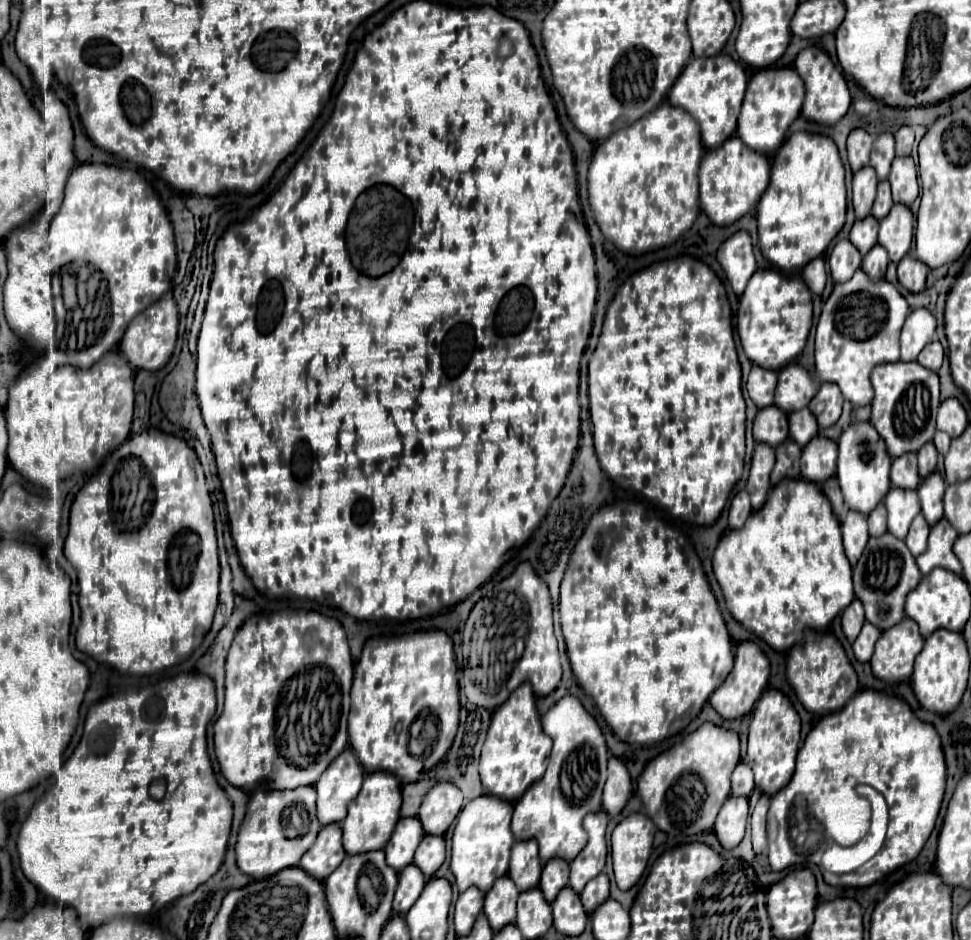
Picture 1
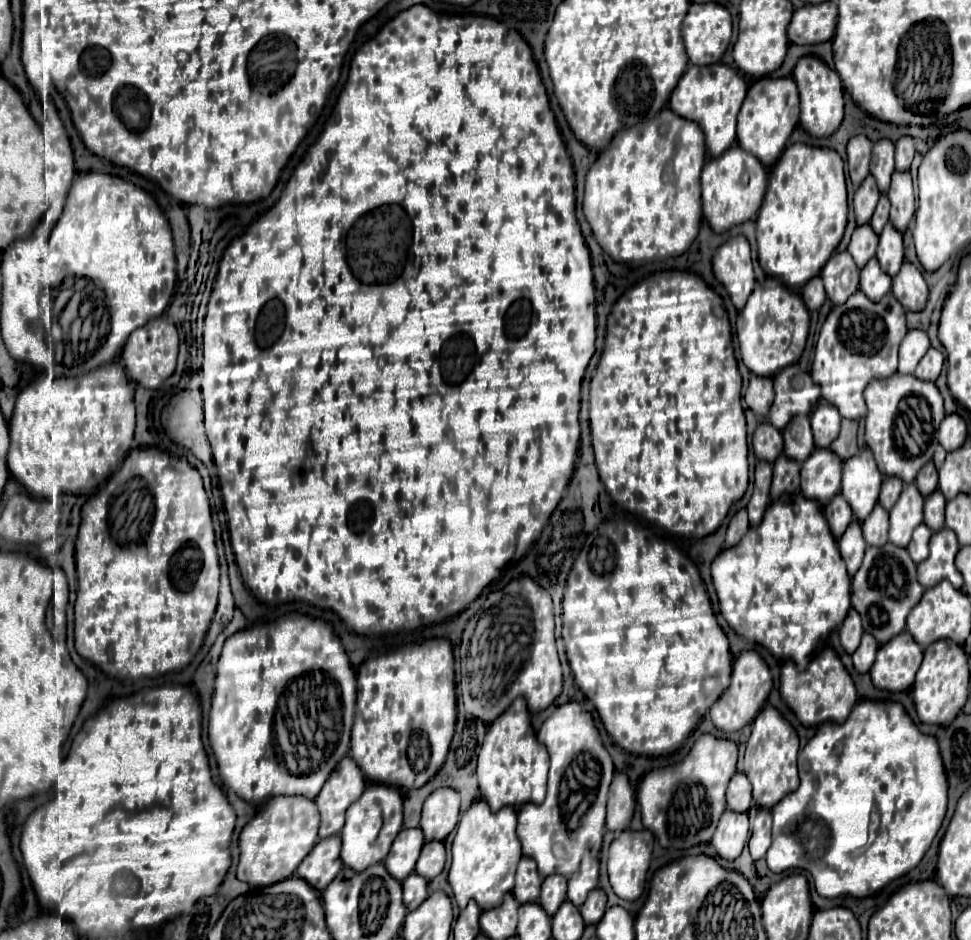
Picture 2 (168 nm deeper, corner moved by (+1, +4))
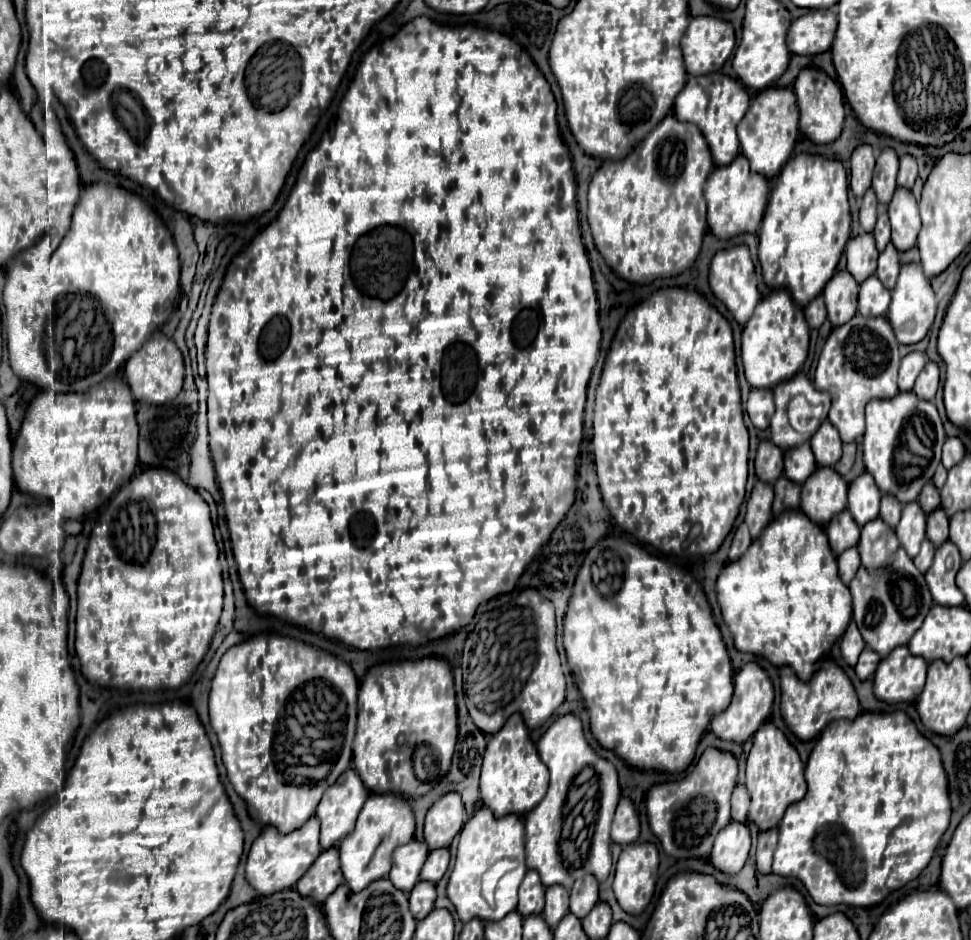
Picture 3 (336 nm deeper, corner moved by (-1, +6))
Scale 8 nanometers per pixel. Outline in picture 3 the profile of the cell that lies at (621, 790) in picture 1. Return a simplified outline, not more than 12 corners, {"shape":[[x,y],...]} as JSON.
{"shape":[[620,798],[612,822],[612,842],[634,844],[640,820],[628,798]]}

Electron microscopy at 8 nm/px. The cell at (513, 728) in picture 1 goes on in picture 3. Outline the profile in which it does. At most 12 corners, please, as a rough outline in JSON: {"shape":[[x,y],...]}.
{"shape":[[520,714],[482,758],[480,794],[496,818],[528,814],[548,768]]}

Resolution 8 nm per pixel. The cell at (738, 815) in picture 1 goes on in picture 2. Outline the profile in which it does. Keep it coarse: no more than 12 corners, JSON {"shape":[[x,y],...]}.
{"shape":[[728,808],[710,844],[734,860],[748,838],[748,814]]}

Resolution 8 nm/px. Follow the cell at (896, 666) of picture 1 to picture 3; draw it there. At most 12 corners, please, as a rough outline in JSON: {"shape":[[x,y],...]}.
{"shape":[[898,646],[874,674],[882,702],[914,702],[928,664]]}

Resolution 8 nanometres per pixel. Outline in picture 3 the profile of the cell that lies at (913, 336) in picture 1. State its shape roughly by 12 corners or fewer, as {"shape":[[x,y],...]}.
{"shape":[[908,354],[900,364],[898,388],[910,392],[926,356]]}

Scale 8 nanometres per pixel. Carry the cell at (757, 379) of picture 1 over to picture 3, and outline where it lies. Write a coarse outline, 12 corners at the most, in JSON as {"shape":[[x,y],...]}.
{"shape":[[750,390],[746,412],[766,430],[774,414],[772,390]]}

